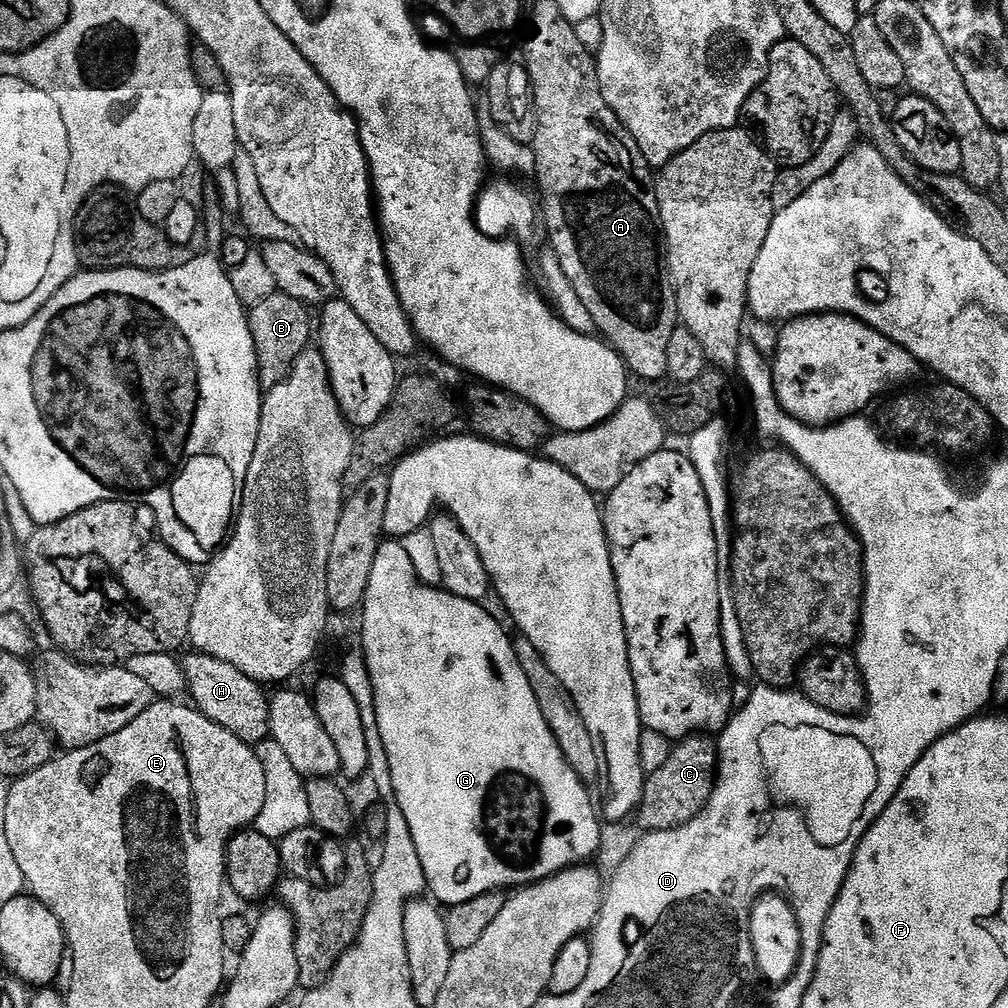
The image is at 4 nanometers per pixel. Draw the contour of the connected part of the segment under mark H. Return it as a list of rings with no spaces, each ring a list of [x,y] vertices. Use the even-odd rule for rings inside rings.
[[[193,651],[192,656],[183,657],[184,673],[188,683],[186,692],[197,712],[201,712],[210,722],[218,722],[230,734],[242,738],[250,745],[261,744],[270,736],[270,699],[269,693],[257,682],[251,680],[238,666],[210,658],[206,654]]]

